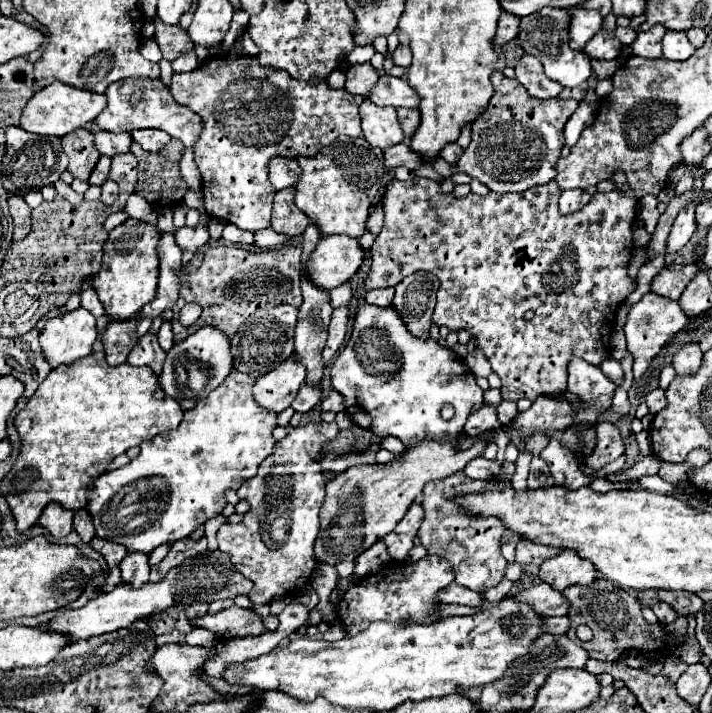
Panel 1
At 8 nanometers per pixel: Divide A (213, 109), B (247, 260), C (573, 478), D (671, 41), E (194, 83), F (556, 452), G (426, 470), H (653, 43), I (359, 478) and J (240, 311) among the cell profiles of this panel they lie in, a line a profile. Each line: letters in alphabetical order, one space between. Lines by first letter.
A E
B J
C F
D
G I
H

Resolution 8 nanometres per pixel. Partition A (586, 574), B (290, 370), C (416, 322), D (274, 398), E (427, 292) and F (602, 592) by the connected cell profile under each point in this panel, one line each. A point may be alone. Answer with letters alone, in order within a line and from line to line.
A
B D
C E
F

